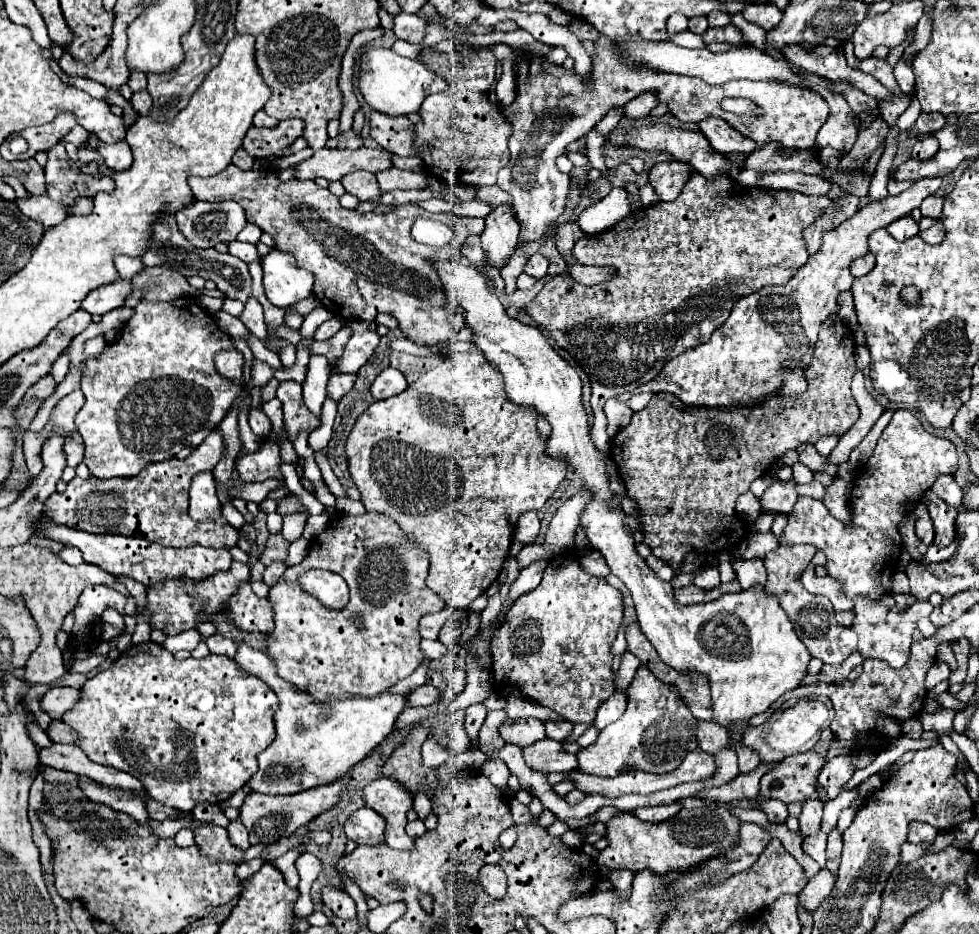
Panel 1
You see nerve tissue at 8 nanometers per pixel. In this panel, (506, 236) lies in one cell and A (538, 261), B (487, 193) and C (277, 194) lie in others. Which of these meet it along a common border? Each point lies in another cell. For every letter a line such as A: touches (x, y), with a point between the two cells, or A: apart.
A: apart
B: touches (502, 203)
C: touches (480, 241)

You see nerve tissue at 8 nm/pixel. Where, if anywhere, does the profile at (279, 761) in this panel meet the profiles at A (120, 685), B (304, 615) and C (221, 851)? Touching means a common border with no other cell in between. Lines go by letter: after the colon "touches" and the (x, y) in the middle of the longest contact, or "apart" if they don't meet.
A: touches (273, 715)
B: touches (286, 679)
C: apart

